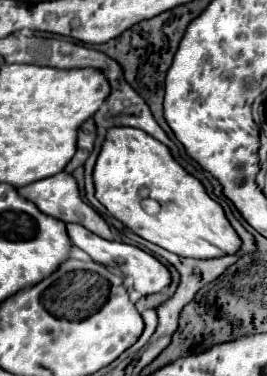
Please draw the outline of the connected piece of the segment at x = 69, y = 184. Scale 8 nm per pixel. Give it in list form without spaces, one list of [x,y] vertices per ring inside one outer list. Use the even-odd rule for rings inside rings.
[[[66,171],[56,173],[56,175],[52,175],[52,177],[46,177],[46,179],[40,179],[40,181],[34,181],[34,183],[30,183],[30,185],[24,185],[24,187],[18,189],[18,193],[20,193],[24,199],[32,201],[42,213],[46,213],[46,215],[50,215],[50,217],[56,217],[56,219],[60,219],[60,221],[64,221],[64,223],[78,223],[78,225],[86,227],[88,231],[100,235],[102,239],[114,239],[110,227],[106,225],[106,221],[104,221],[90,205],[86,205],[86,203],[82,201],[76,179],[74,179],[70,173],[66,173]]]

